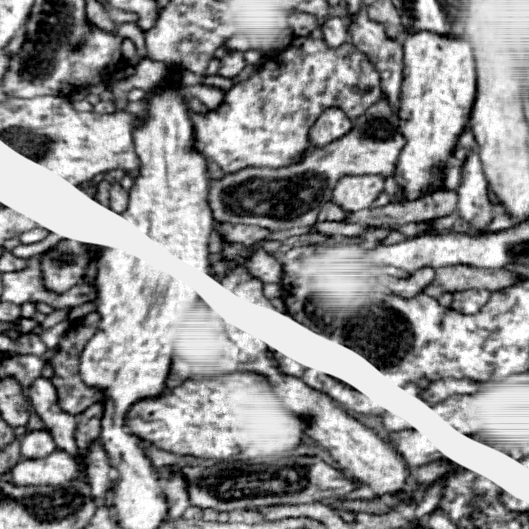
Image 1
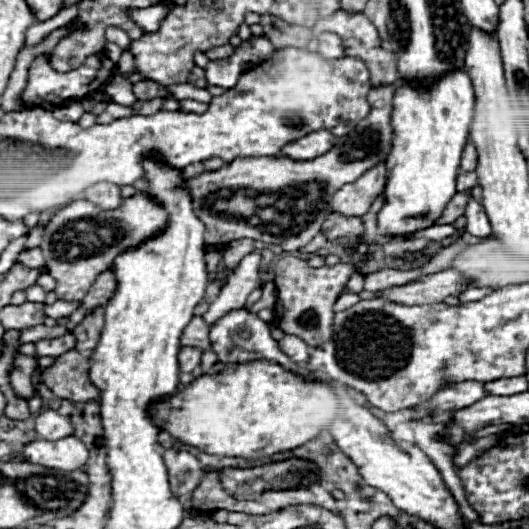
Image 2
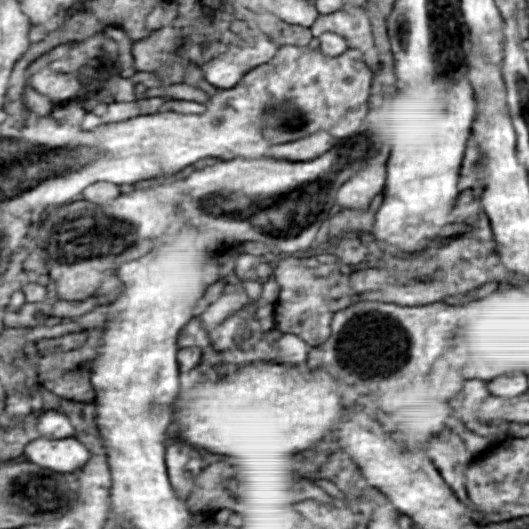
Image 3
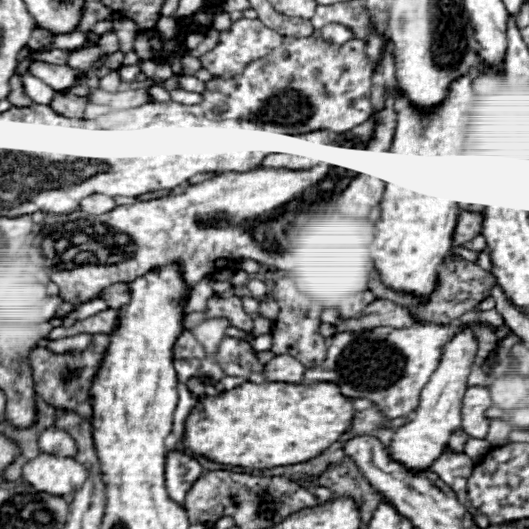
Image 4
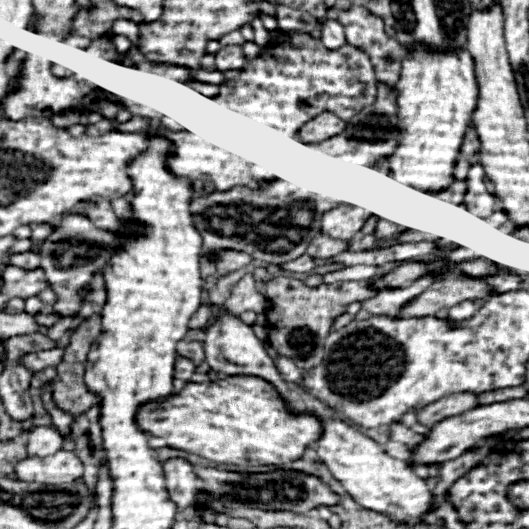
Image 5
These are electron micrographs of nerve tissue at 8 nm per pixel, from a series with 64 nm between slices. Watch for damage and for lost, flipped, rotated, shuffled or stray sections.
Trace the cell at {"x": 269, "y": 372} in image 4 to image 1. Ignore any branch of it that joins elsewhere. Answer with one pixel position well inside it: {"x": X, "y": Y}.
{"x": 290, "y": 366}

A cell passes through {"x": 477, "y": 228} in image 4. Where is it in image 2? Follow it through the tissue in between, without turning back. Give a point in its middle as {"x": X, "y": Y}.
{"x": 457, "y": 207}

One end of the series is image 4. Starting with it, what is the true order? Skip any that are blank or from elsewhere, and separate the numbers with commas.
4, 3, 2, 5, 1

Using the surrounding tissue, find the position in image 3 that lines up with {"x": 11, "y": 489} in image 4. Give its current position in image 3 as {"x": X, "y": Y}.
{"x": 14, "y": 467}

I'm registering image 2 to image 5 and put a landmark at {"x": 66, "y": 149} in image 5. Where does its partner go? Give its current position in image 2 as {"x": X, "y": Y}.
{"x": 70, "y": 139}

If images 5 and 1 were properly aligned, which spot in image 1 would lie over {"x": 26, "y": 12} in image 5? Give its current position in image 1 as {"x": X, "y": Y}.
{"x": 29, "y": 11}

